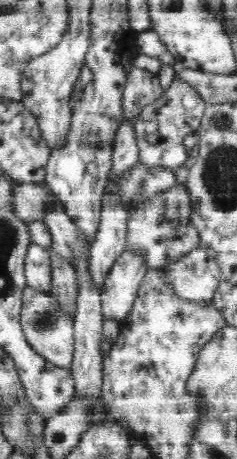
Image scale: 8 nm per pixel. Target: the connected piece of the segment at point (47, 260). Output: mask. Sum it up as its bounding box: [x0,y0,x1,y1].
[25,243,54,297]

